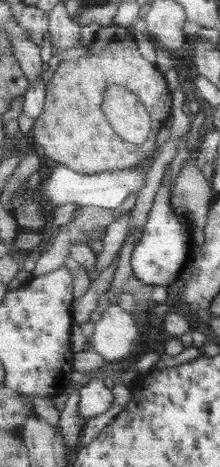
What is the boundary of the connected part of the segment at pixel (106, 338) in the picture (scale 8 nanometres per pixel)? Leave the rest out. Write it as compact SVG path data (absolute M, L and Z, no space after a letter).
M109 303L101 320L96 322L90 349L102 354L106 361L115 362L133 354L140 336L133 315L118 304L113 306Z

